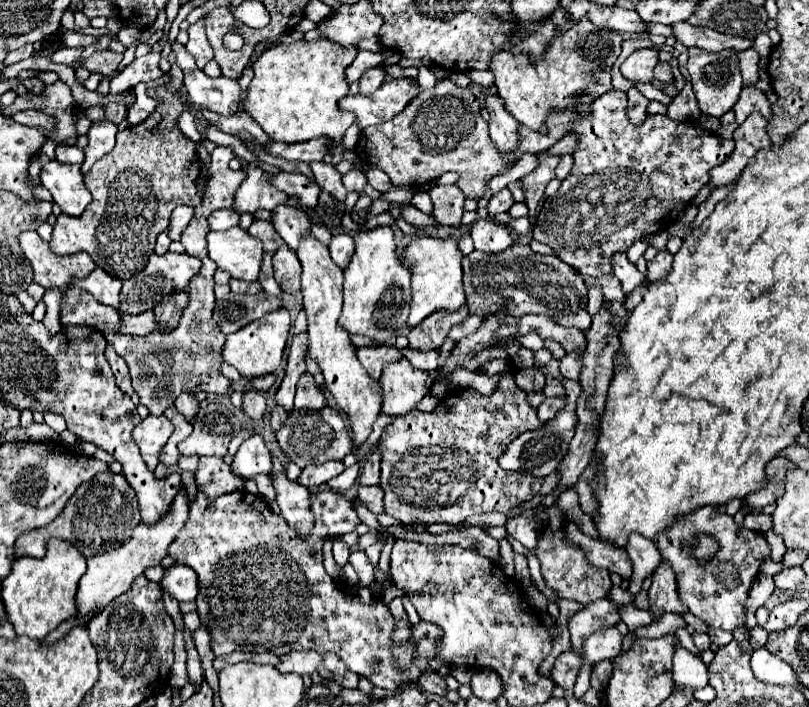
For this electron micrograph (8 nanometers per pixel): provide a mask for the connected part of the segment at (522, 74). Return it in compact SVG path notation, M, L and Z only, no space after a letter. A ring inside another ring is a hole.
M582 17L574 27L568 29L568 33L554 37L536 63L532 63L526 53L514 55L502 49L492 55L490 71L496 77L496 87L500 97L504 97L506 109L522 125L538 131L552 109L572 109L578 103L590 103L606 93L606 87L612 87L610 69L620 55L620 45L620 33L600 29Z

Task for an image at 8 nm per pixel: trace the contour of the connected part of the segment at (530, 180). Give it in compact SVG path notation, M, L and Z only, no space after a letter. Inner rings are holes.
M540 151L536 153L536 157L538 157L538 167L520 179L522 191L526 195L526 205L530 207L530 211L534 211L538 201L544 197L544 189L556 177L554 169L560 163L560 157L552 157L548 155L548 151Z

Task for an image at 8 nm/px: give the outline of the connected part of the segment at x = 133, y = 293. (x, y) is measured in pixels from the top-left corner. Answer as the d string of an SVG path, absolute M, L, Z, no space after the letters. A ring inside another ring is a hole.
M166 253L166 255L152 255L148 267L144 269L144 273L138 273L136 277L124 281L122 287L122 303L120 303L120 313L128 313L128 315L136 315L142 311L150 311L152 305L156 305L156 301L160 301L160 297L166 297L168 293L172 293L172 289L182 289L190 283L190 279L200 271L202 261L198 257L190 257L188 253Z

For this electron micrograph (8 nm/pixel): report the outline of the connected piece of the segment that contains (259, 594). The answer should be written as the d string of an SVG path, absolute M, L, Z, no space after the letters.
M246 491L228 493L218 497L216 501L208 501L204 493L198 493L198 499L189 507L189 517L184 527L179 531L176 539L168 549L168 555L176 563L184 563L198 573L198 615L204 625L208 625L212 639L214 639L214 655L224 657L232 651L244 653L276 653L278 657L300 651L312 649L318 653L336 653L346 667L372 681L376 687L396 691L406 683L418 683L420 675L426 671L434 671L442 677L448 677L452 667L444 661L436 661L436 643L442 639L442 629L434 623L420 621L416 627L416 647L418 657L416 665L408 671L392 671L392 613L388 605L376 597L374 603L366 605L360 601L358 595L352 595L344 581L332 579L322 567L322 543L330 535L350 533L360 523L354 501L344 497L336 491L318 491L310 495L310 511L314 515L314 525L308 531L308 539L300 539L298 531L290 527L284 517L270 511L268 503L260 495L252 495Z

